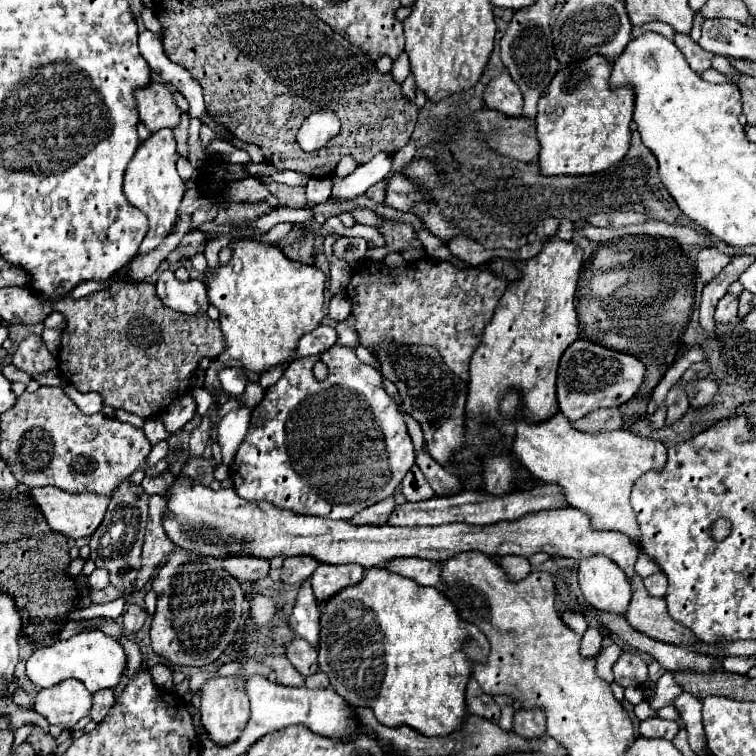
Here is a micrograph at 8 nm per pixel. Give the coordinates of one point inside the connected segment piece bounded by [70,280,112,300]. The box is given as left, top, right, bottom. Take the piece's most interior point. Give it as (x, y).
(83, 289)

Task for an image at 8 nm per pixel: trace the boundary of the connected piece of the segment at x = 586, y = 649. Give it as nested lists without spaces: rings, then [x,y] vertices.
[[[588,626],[586,632],[584,632],[584,636],[582,636],[580,654],[582,654],[582,656],[598,656],[598,654],[600,654],[600,644],[602,644],[600,628]]]

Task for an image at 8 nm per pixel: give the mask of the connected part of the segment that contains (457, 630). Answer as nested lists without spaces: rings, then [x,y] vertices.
[[[370,568],[366,570],[364,578],[356,584],[356,586],[348,586],[344,590],[340,590],[338,594],[334,594],[332,598],[320,602],[320,646],[318,646],[318,664],[320,664],[320,670],[324,674],[328,674],[330,678],[330,686],[342,696],[346,698],[346,702],[350,702],[352,706],[362,706],[362,708],[372,708],[374,710],[374,716],[378,718],[380,724],[384,726],[410,726],[414,730],[418,730],[420,734],[424,736],[448,736],[452,730],[456,730],[464,718],[468,716],[466,712],[466,704],[464,704],[464,688],[466,688],[466,682],[468,682],[468,676],[472,674],[472,666],[470,662],[476,660],[476,662],[486,662],[486,656],[488,656],[488,650],[490,650],[490,644],[488,644],[488,638],[470,622],[458,618],[458,612],[456,608],[440,594],[438,588],[432,588],[432,586],[420,586],[418,582],[410,580],[410,578],[404,578],[404,576],[398,576],[398,574],[392,574],[384,568]]]

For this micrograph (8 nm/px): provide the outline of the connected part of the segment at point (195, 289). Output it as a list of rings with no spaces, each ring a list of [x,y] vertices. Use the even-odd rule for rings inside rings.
[[[164,270],[156,280],[156,294],[164,306],[182,314],[200,314],[208,310],[206,286],[202,280],[176,280],[172,270]]]

